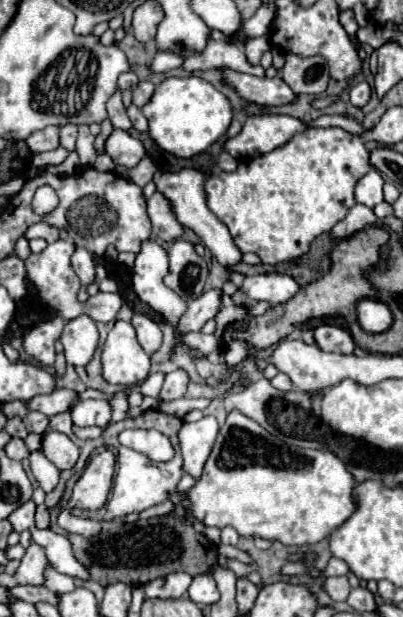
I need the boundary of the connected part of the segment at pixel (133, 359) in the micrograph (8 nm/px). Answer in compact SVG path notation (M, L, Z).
M117 320L109 332L101 362L103 378L109 384L131 386L143 382L149 374L149 354L139 346L135 328L123 320Z

